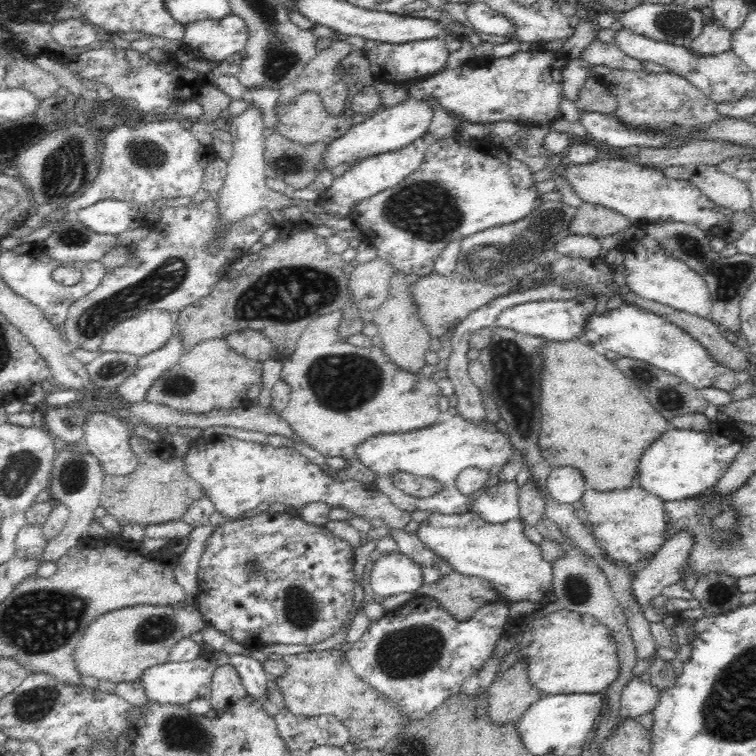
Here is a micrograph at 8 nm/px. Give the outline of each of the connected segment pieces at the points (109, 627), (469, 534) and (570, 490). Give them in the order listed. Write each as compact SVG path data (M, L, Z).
M141 604L107 612L93 620L76 645L73 662L81 676L118 684L134 682L152 668L169 661L169 652L178 640L190 637L206 626L195 606L156 606Z
M471 510L450 515L432 513L419 524L416 535L425 548L436 552L452 570L461 575L486 579L503 600L511 603L530 600L538 606L555 603L553 562L546 562L541 546L526 538L519 519L490 524Z
M574 467L554 468L547 480L550 496L558 504L572 504L581 500L585 489L584 477Z

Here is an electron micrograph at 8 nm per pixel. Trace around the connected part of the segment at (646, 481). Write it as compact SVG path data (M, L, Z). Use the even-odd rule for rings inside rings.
M670 428L660 439L652 442L640 457L636 482L643 490L668 502L699 496L715 487L748 441L746 436L734 430L721 434L716 429L695 432Z

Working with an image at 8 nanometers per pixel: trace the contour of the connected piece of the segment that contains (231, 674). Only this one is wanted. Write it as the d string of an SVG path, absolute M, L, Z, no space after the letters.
M232 664L218 666L211 682L211 708L224 710L230 708L238 700L245 698L247 691L242 684L238 671Z

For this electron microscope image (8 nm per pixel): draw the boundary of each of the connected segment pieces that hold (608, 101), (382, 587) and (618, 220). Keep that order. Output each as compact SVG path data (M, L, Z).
M589 75L584 87L578 92L575 105L580 111L610 114L618 108L618 99L596 77Z
M398 551L381 555L370 572L370 586L379 600L408 592L415 594L424 583L420 565Z
M583 202L576 209L576 216L569 227L570 235L595 236L603 239L604 236L616 234L632 227L633 222L619 212Z

